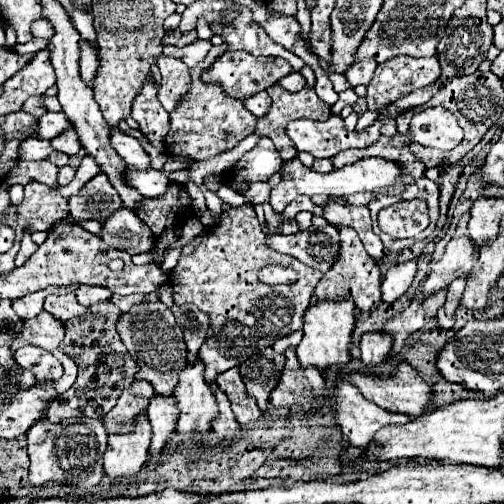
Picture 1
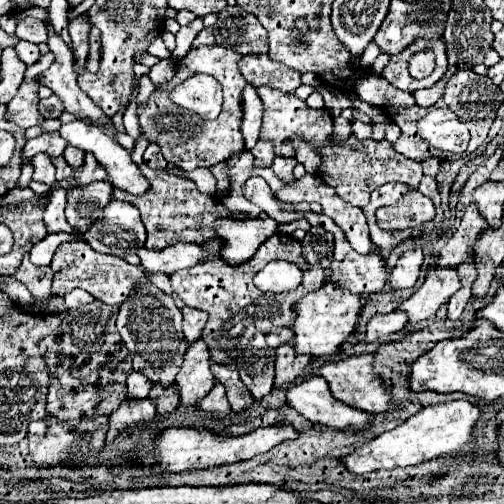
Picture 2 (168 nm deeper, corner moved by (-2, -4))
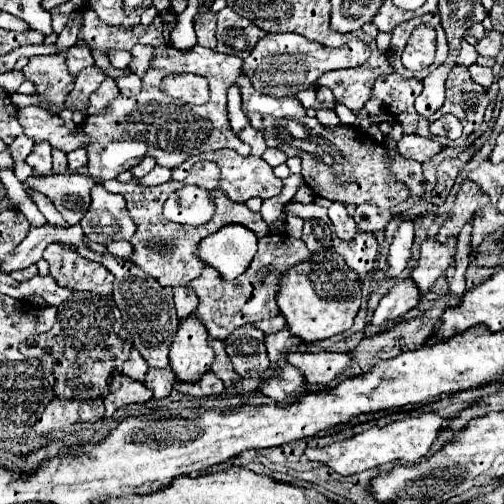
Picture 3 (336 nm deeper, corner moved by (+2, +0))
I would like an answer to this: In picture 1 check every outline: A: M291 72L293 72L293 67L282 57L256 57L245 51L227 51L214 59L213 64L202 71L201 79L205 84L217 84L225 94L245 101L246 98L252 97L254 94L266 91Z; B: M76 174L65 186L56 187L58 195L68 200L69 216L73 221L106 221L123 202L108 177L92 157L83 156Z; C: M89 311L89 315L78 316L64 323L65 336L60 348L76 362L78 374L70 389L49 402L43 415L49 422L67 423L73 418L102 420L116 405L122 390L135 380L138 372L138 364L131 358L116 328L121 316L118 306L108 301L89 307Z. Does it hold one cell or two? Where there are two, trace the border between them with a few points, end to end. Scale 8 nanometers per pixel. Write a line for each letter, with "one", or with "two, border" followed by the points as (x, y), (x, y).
A: one
B: two, border (101, 171), (94, 175), (68, 200)
C: one

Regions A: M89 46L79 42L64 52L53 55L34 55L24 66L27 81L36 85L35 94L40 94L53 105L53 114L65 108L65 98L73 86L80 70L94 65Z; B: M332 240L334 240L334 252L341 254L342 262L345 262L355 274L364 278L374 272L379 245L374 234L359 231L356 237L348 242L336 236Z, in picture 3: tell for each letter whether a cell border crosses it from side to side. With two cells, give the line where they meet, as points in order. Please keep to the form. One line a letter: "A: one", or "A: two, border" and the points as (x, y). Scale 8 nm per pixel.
A: two, border (64, 52), (64, 65), (73, 79)
B: one

